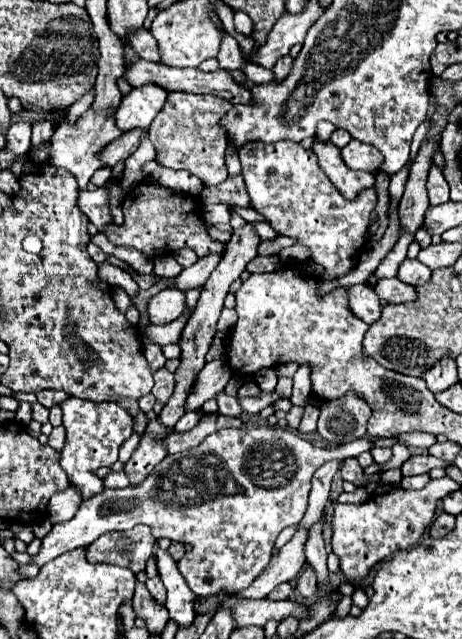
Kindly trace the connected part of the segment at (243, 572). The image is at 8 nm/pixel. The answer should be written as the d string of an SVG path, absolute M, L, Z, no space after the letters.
M246 422L246 428L230 428L210 434L194 450L186 450L178 456L166 456L152 474L140 486L128 486L122 490L104 490L102 494L84 500L76 516L68 522L54 524L54 528L44 536L40 550L32 556L32 562L18 568L22 578L38 576L40 568L68 550L92 544L106 532L130 530L136 524L148 524L156 538L168 538L174 542L190 542L192 551L177 562L188 588L196 596L218 596L220 592L238 594L248 588L268 566L274 542L278 534L302 520L308 506L308 492L312 474L328 460L344 460L348 456L358 456L360 452L372 450L368 438L350 442L336 448L318 448L308 440L300 438L288 428L270 428Z

